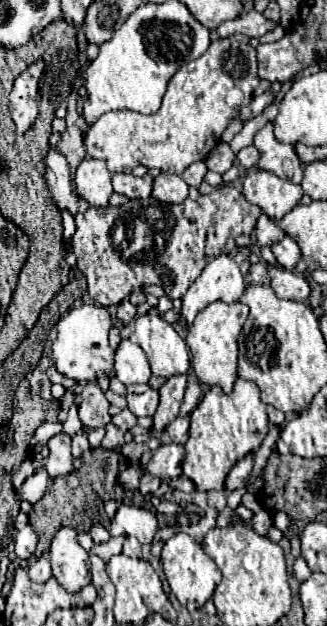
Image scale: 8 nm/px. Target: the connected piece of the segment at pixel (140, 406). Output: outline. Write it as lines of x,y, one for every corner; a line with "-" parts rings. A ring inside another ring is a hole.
153,388
145,394
127,394
127,404
135,416
153,416
159,404
159,394

